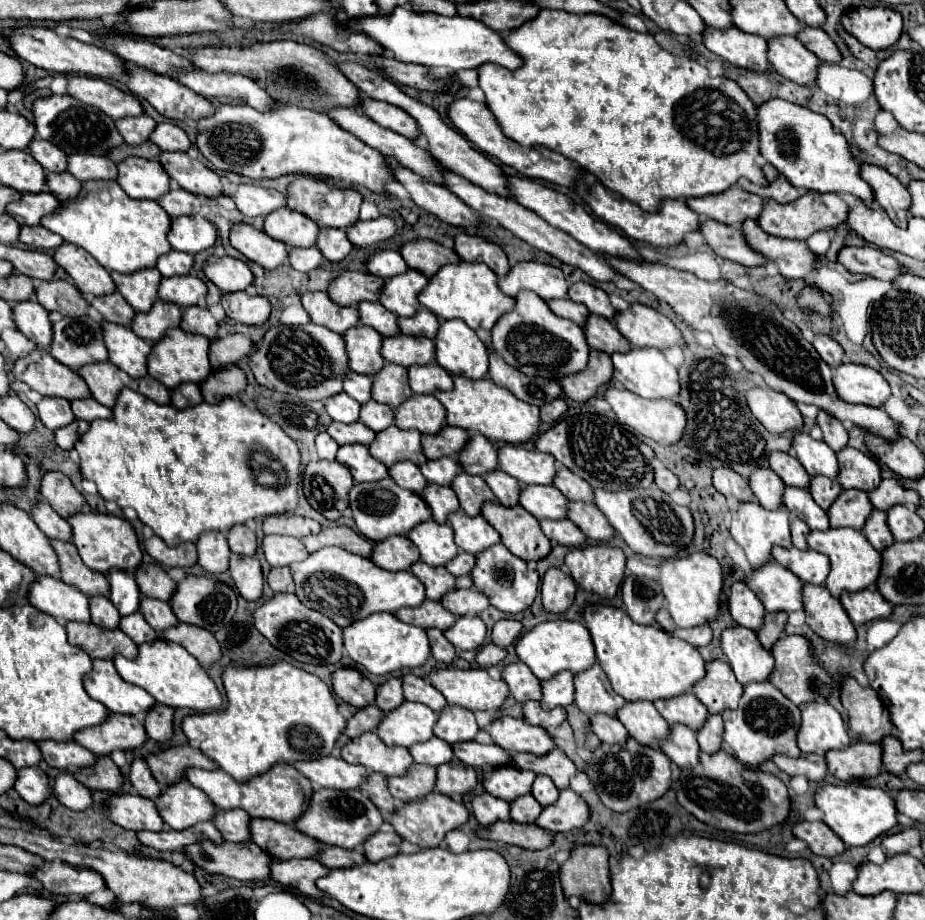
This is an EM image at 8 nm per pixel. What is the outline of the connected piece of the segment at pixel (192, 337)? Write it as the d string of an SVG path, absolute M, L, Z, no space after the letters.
M167 329L165 335L159 339L159 343L153 345L149 357L147 357L147 373L163 383L167 389L177 387L183 381L191 383L201 383L209 377L211 365L209 365L209 339L203 335L187 333L183 329Z

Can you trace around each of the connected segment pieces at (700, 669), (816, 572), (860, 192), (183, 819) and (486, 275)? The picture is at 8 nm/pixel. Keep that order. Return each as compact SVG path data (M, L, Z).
M587 603L581 609L581 615L593 637L601 669L607 673L615 693L619 693L625 701L675 697L691 691L693 683L705 675L705 661L699 651L657 625L637 625L623 609L601 603Z
M773 547L771 551L773 559L777 563L781 563L783 567L787 567L789 571L793 571L803 583L815 583L815 585L823 585L823 581L827 579L827 557L823 557L823 553L815 553L813 549L797 549L797 547Z
M771 99L763 103L757 111L761 155L779 173L783 173L791 185L817 193L847 193L873 207L873 189L859 175L861 163L849 151L845 137L833 131L831 121L827 117L783 99Z
M177 781L165 787L155 799L161 819L175 831L183 831L201 821L211 821L215 805L209 803L205 793L195 789L189 781Z
M451 263L443 265L419 293L419 303L433 311L439 319L463 319L471 329L491 331L495 321L515 307L515 301L501 293L497 287L497 275L483 263Z

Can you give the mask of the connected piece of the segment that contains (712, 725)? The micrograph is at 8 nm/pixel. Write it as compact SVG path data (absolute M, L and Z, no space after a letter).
M709 715L701 729L695 731L697 743L705 753L717 753L723 743L723 721L721 715Z

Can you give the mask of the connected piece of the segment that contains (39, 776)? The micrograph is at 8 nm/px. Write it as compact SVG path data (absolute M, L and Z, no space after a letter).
M23 767L17 771L13 789L29 805L41 805L49 795L49 777L39 767Z

